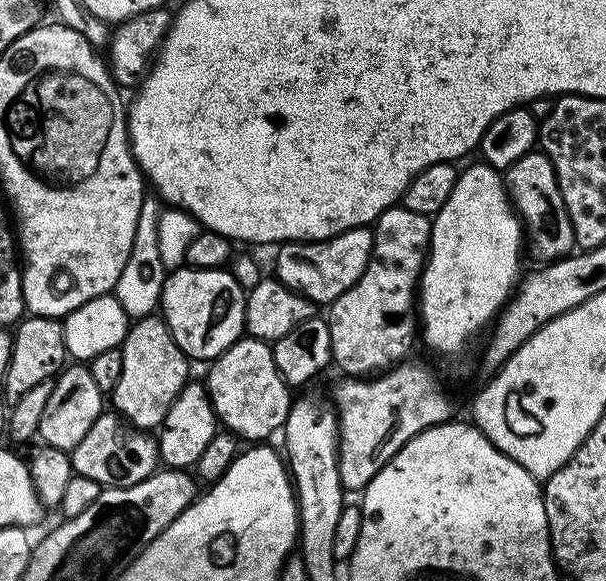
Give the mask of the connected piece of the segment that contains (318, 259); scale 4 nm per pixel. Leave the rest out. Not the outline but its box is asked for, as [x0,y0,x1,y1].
[273,228,375,307]

